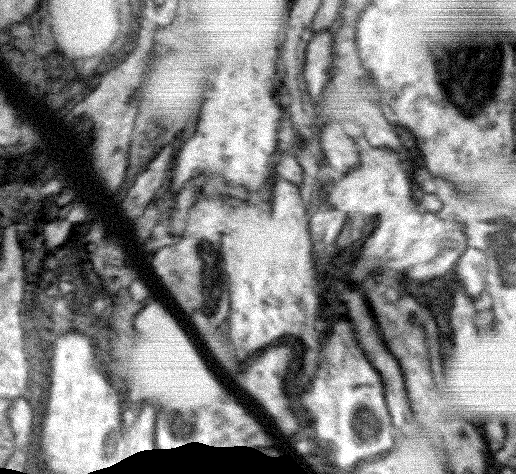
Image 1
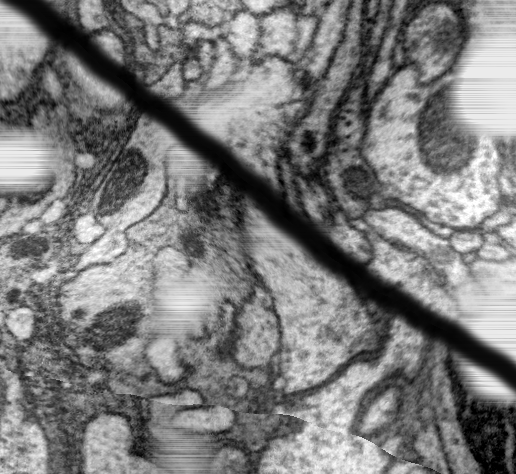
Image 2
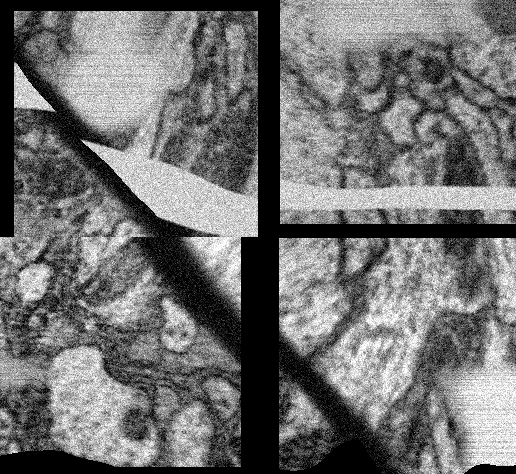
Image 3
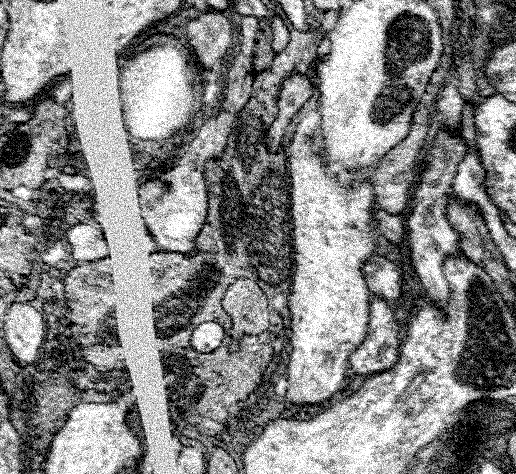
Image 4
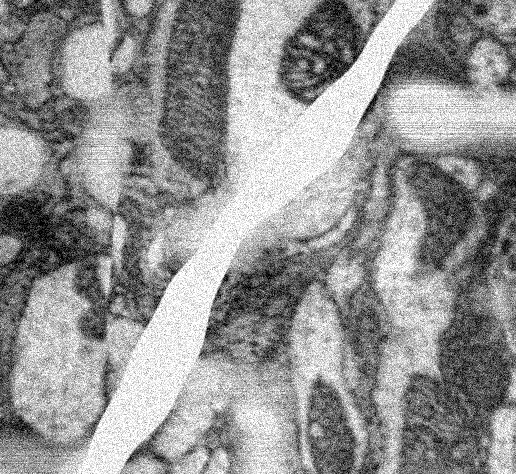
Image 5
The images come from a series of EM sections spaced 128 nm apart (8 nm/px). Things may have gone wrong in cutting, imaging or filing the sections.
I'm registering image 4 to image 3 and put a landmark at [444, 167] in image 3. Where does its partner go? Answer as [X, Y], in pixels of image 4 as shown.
[469, 300]

